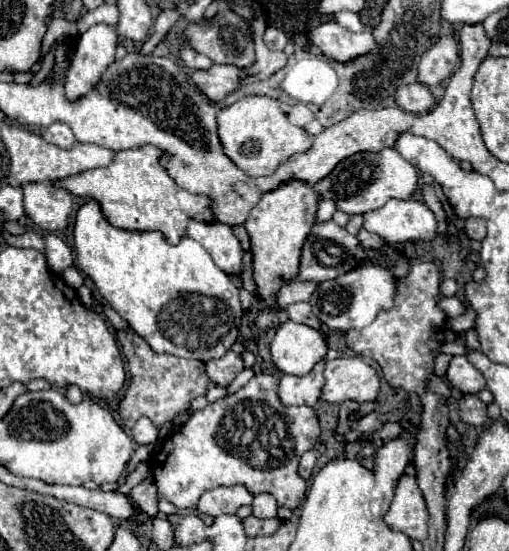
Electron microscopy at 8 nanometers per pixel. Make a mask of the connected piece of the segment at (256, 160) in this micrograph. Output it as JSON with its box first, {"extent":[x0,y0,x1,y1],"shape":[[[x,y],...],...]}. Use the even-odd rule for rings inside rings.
{"extent":[217,95,313,175],"shape":[[[249,95],[237,103],[217,111],[219,139],[225,147],[225,153],[245,171],[247,175],[273,175],[275,169],[285,163],[295,153],[305,153],[313,145],[313,137],[303,129],[289,123],[287,115],[281,111],[279,101],[271,97]]]}

